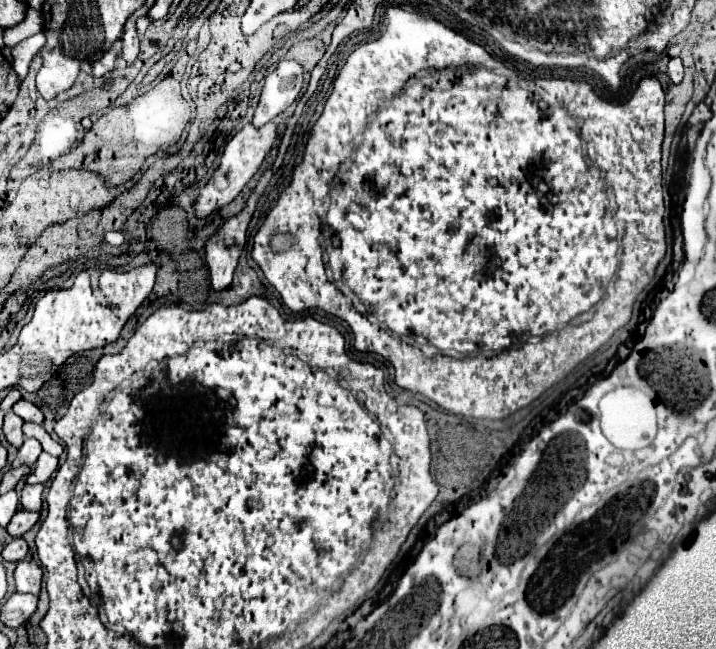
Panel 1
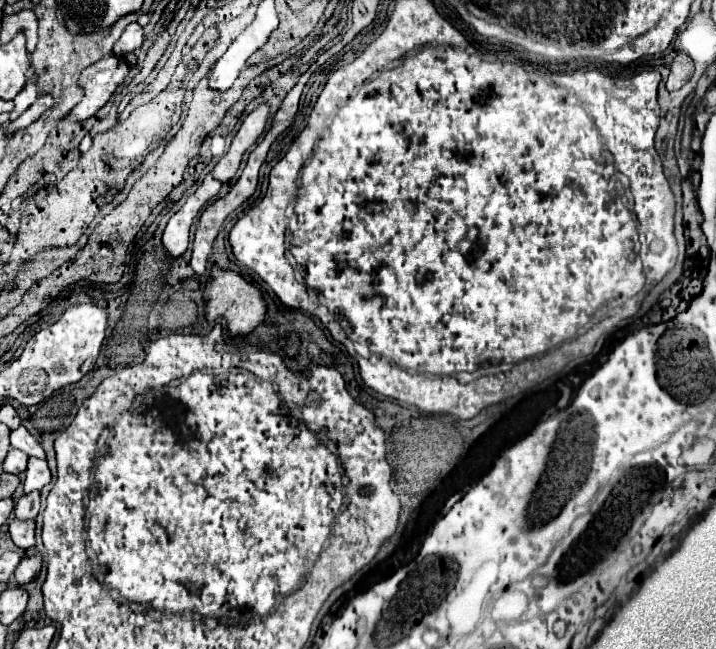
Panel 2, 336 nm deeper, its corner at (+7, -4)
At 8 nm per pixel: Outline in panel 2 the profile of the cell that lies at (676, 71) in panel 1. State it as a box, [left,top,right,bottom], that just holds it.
[667,52,693,90]

